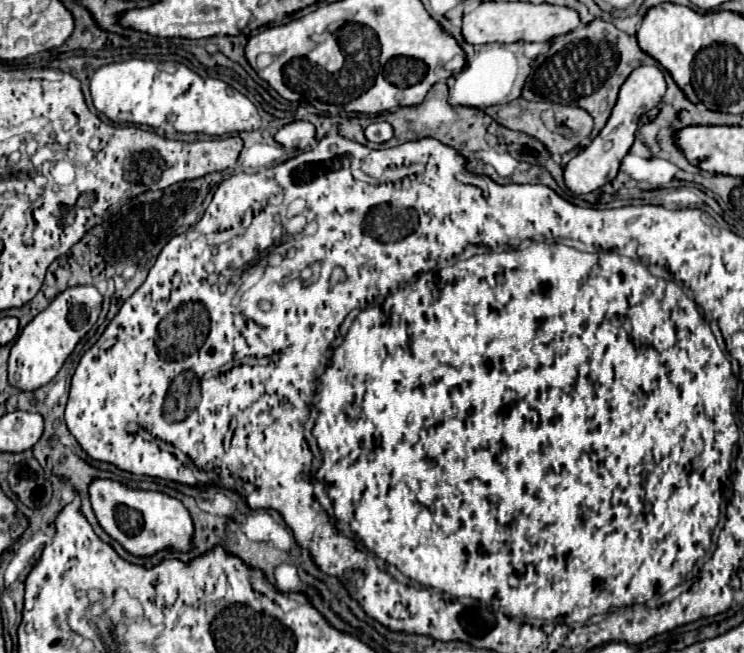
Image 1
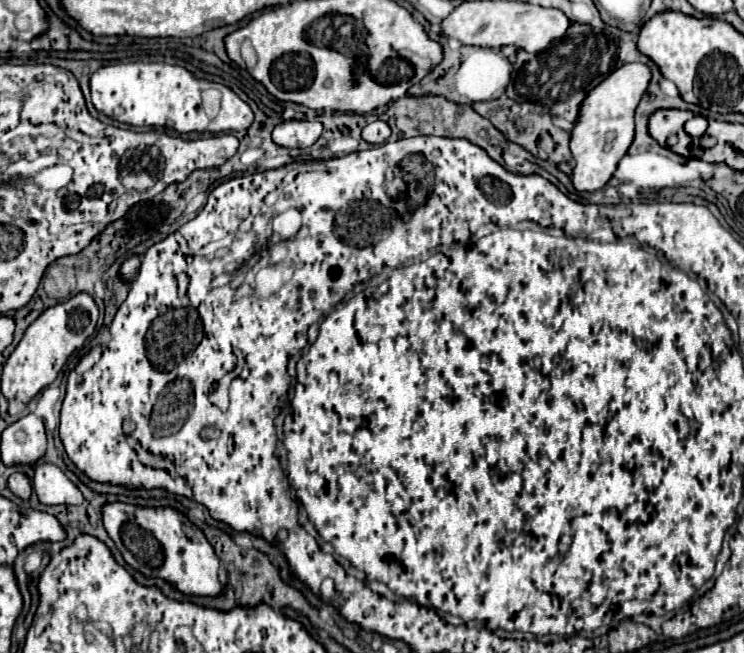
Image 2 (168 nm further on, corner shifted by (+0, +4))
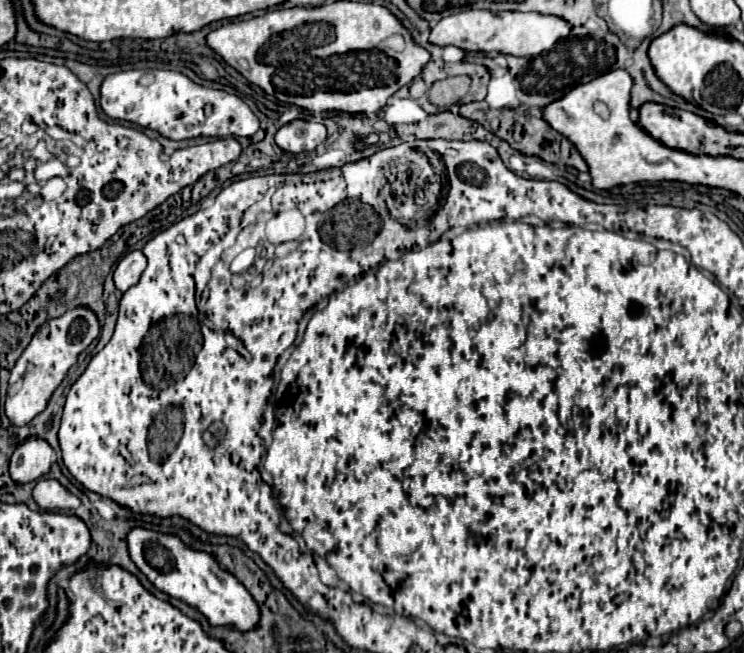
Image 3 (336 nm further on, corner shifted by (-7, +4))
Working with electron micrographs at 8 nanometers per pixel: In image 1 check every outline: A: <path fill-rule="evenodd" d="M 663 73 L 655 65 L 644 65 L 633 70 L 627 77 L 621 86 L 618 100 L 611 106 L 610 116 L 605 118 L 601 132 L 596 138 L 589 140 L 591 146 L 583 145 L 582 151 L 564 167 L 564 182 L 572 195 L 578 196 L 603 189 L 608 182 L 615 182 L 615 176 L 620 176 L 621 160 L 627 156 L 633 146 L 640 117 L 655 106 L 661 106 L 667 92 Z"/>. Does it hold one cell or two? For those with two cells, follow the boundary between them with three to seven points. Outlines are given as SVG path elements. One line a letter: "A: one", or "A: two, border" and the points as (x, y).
A: one

